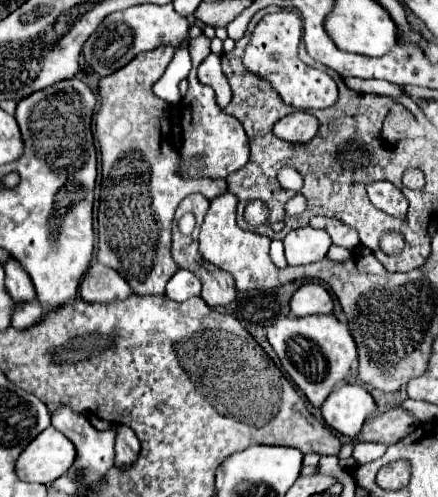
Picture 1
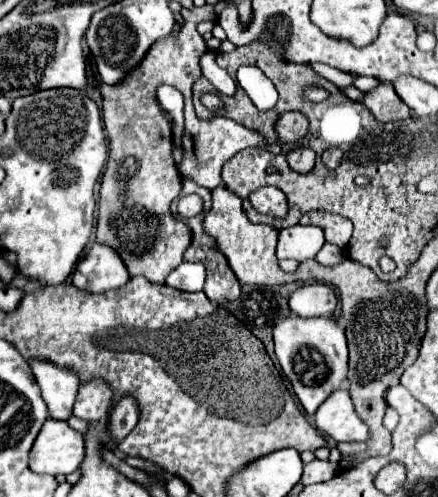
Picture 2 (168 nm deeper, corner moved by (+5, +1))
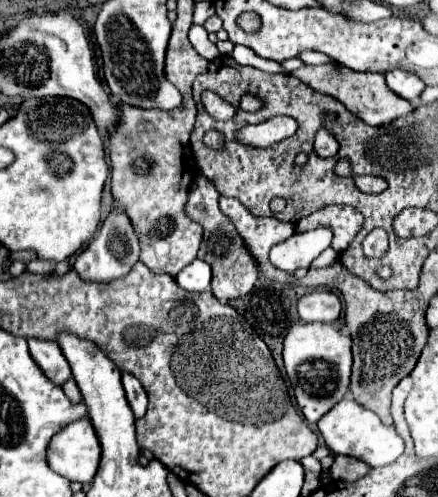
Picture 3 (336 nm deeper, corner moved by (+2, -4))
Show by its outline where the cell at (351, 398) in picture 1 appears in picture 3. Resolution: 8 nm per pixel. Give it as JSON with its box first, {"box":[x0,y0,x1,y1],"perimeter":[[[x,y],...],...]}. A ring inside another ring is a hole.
{"box":[318,397,404,467],"perimeter":[[[344,397],[344,401],[340,401],[334,409],[330,409],[318,421],[318,429],[332,453],[356,457],[356,459],[368,463],[370,467],[384,467],[384,465],[396,461],[404,451],[404,441],[400,439],[396,429],[382,425],[382,421],[376,413],[358,405],[352,397]]]}

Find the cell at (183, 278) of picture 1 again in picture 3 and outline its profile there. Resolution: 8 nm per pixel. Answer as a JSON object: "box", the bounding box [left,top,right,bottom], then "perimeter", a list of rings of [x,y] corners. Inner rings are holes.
{"box":[176,259,212,291],"perimeter":[[[194,259],[190,265],[186,265],[178,275],[176,281],[182,289],[186,291],[208,291],[210,289],[210,279],[212,279],[212,271],[210,265],[202,259]]]}

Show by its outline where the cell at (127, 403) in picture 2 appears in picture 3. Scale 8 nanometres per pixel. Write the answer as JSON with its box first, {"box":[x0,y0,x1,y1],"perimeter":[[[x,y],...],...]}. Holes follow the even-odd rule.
{"box":[122,373,146,419],"perimeter":[[[122,373],[122,385],[124,385],[124,391],[126,391],[126,399],[134,411],[134,417],[140,419],[144,413],[146,413],[146,391],[144,387],[140,385],[140,381],[136,381],[134,375],[130,373]]]}

